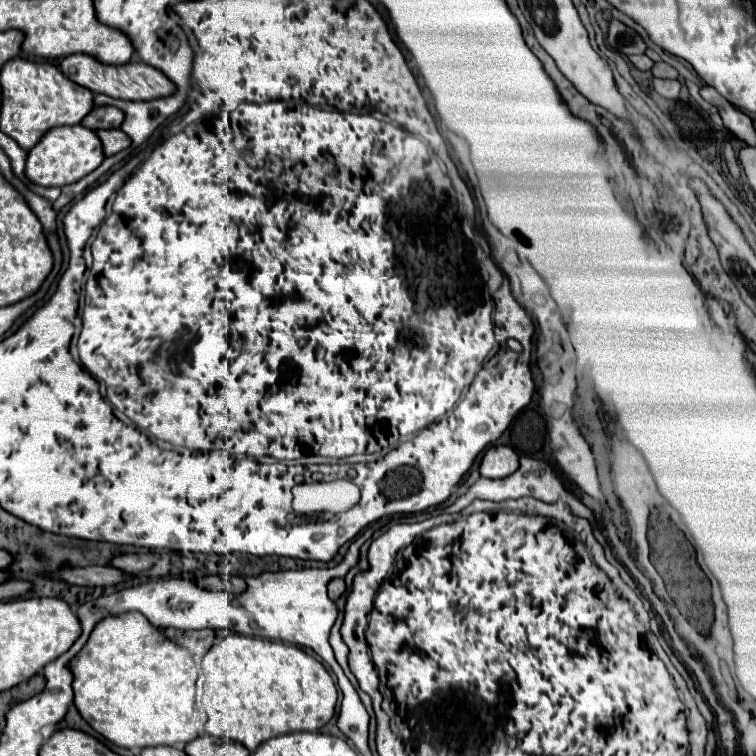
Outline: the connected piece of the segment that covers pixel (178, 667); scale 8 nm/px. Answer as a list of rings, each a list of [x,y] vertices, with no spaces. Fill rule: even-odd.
[[[127,612],[127,614],[117,614],[117,616],[109,616],[109,618],[103,618],[97,622],[97,626],[93,628],[85,648],[69,662],[69,668],[71,668],[71,674],[73,674],[73,692],[75,692],[75,706],[79,710],[79,714],[83,716],[83,720],[93,728],[97,730],[103,738],[107,738],[109,742],[113,742],[115,746],[121,746],[121,748],[147,748],[147,746],[173,746],[177,742],[183,742],[187,744],[191,738],[197,738],[203,728],[205,728],[205,722],[207,722],[207,716],[205,716],[205,710],[202,707],[202,698],[205,689],[205,676],[199,676],[199,668],[193,660],[193,656],[187,652],[187,648],[171,642],[169,638],[165,638],[157,628],[153,628],[149,624],[149,620],[143,618],[143,614],[137,614],[137,612]]]

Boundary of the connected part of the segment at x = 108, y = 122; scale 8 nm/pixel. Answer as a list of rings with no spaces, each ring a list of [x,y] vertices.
[[[95,106],[85,118],[83,118],[83,126],[91,128],[91,130],[99,130],[99,128],[119,128],[123,122],[123,112],[117,110],[115,106]]]

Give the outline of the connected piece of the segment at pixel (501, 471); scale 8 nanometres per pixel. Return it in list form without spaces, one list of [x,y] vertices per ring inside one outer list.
[[[491,446],[481,460],[479,466],[479,474],[483,478],[505,478],[509,474],[515,472],[515,468],[519,466],[517,462],[517,454],[509,448],[509,446]]]

